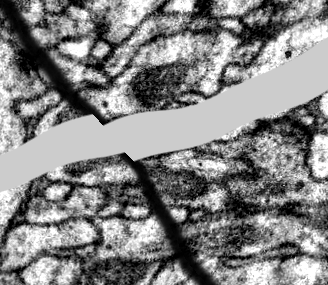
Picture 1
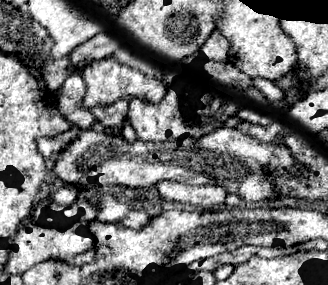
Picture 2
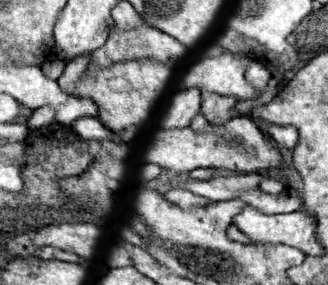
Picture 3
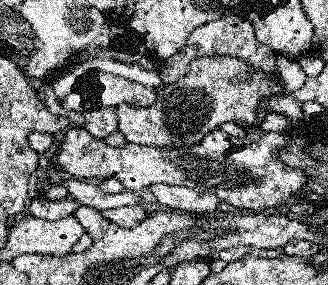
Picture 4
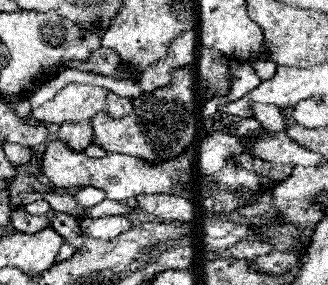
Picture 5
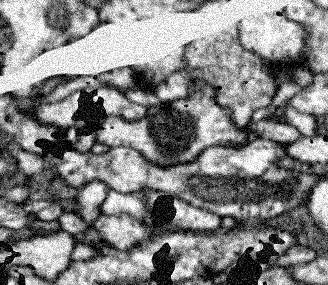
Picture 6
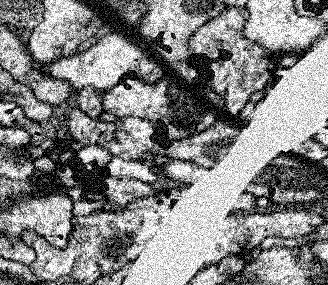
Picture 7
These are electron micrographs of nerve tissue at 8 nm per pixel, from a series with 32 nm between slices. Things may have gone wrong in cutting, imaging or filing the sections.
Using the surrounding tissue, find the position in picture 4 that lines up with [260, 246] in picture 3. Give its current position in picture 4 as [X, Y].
[56, 255]

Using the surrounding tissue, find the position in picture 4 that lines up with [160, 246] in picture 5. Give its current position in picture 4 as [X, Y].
[175, 238]

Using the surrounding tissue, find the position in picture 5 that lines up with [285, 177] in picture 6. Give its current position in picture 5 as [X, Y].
[245, 177]

